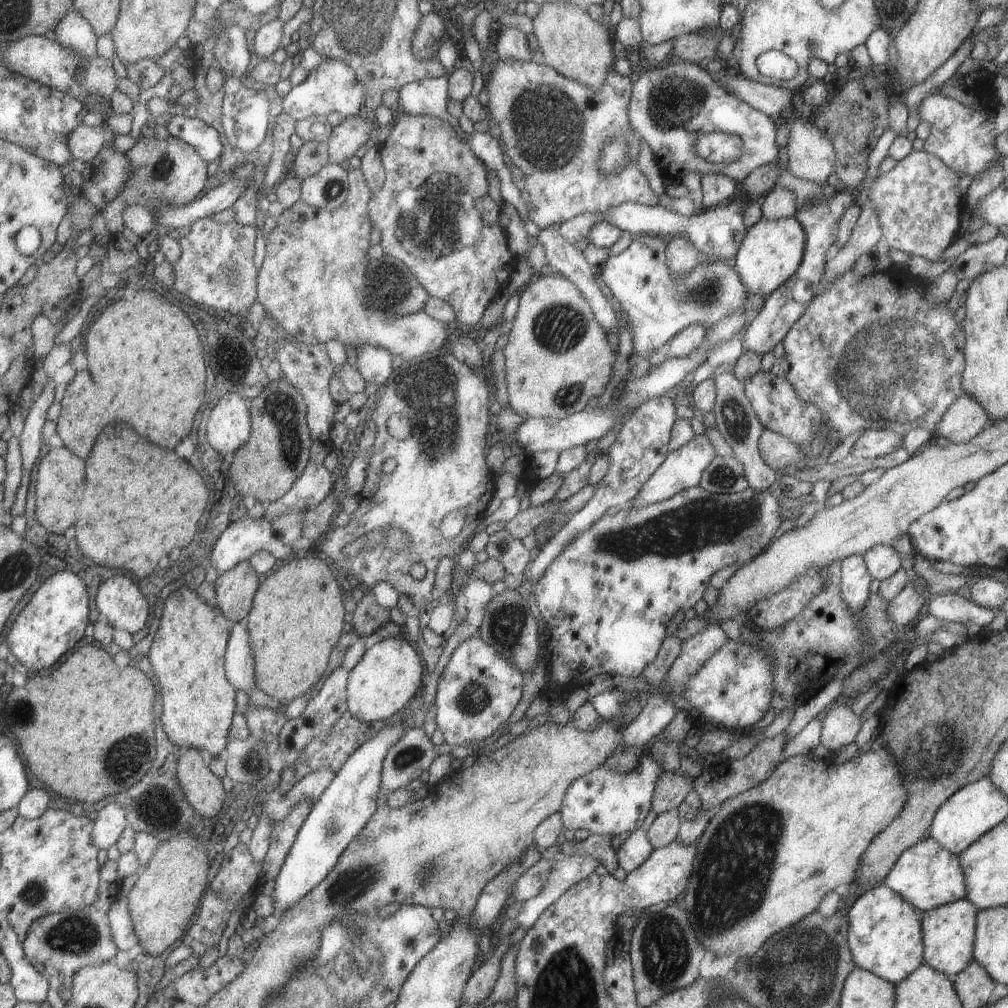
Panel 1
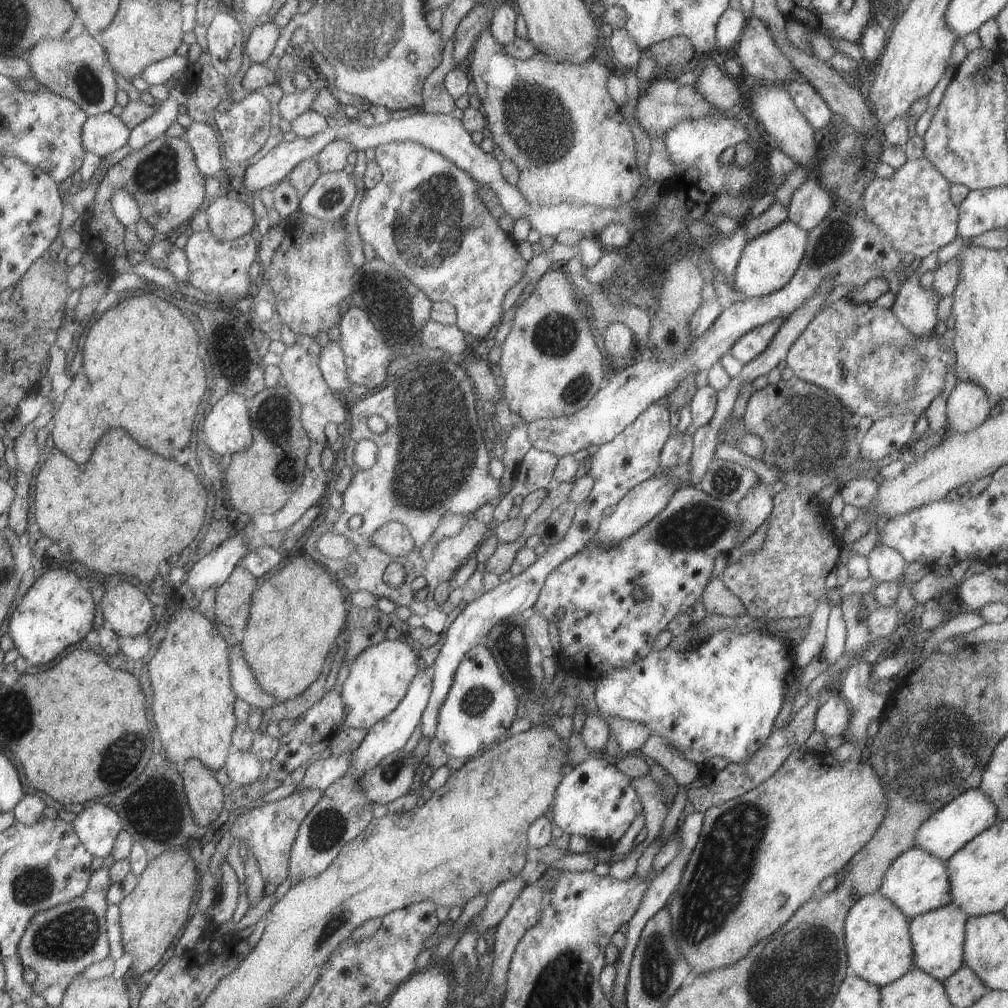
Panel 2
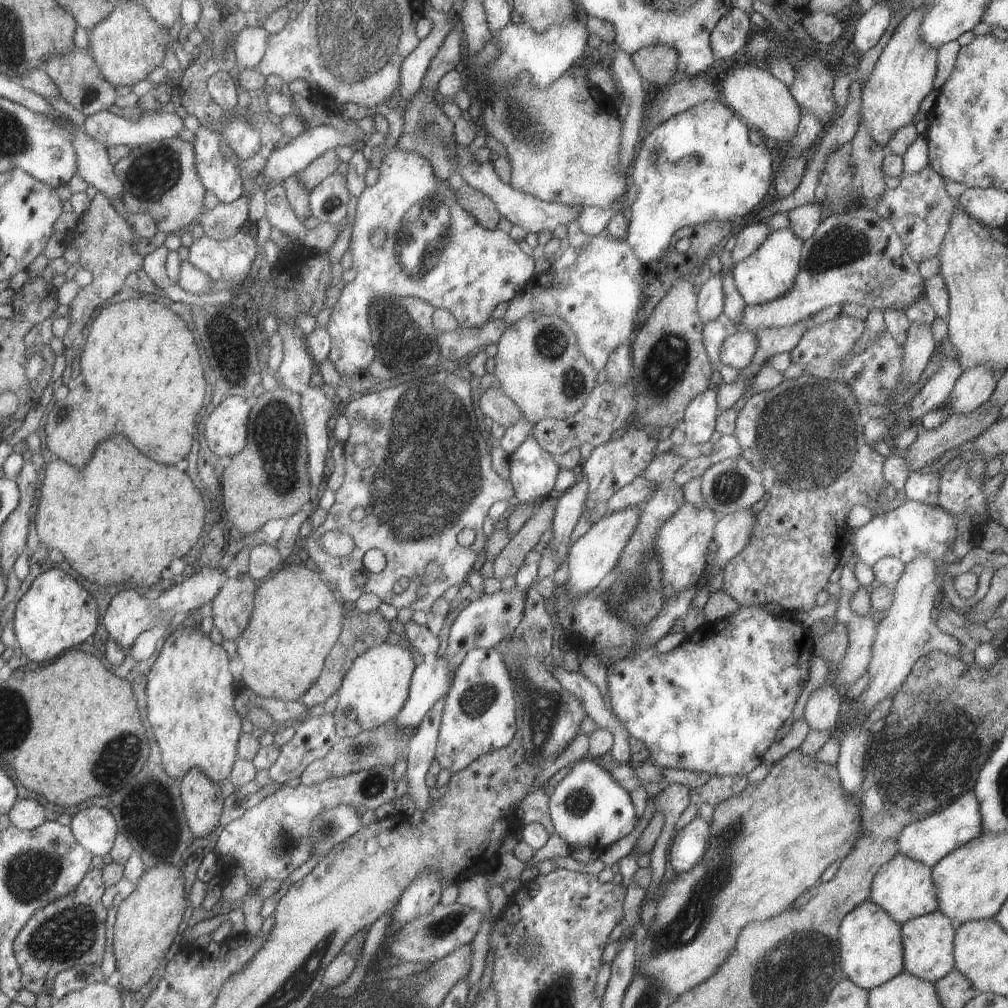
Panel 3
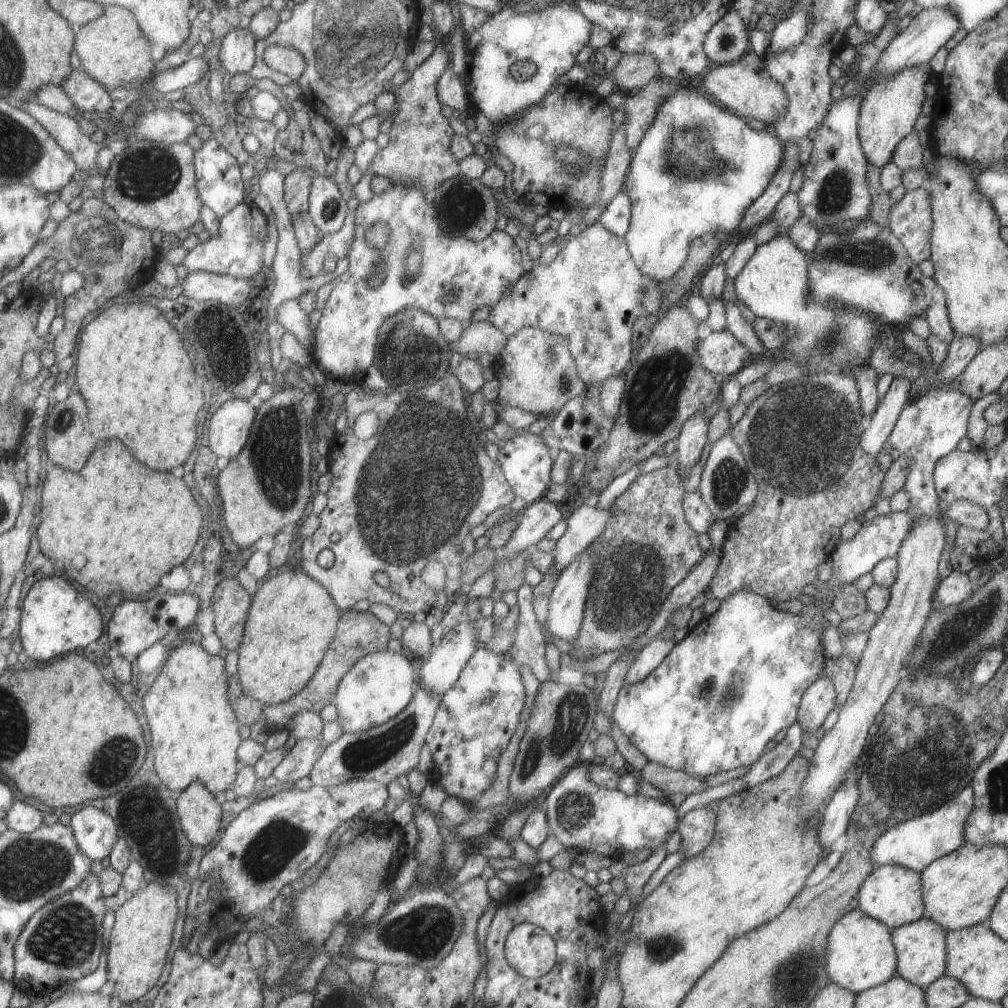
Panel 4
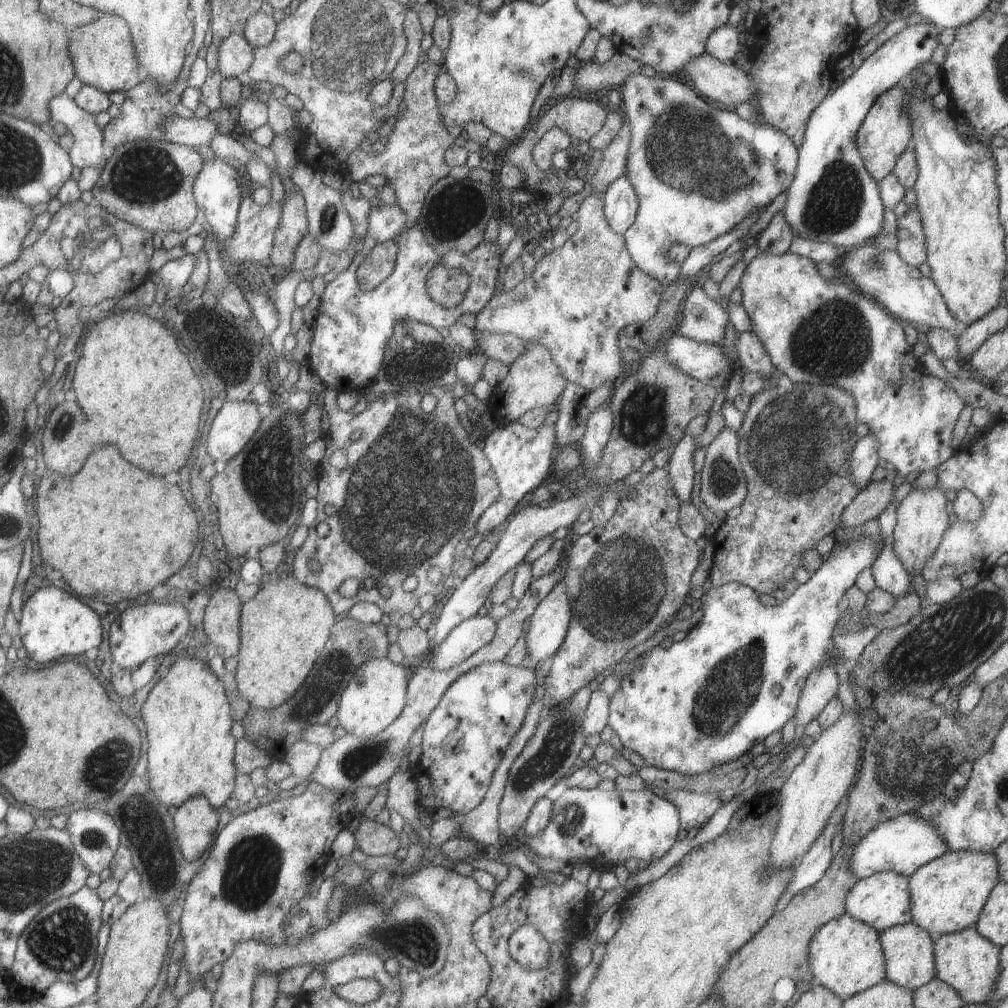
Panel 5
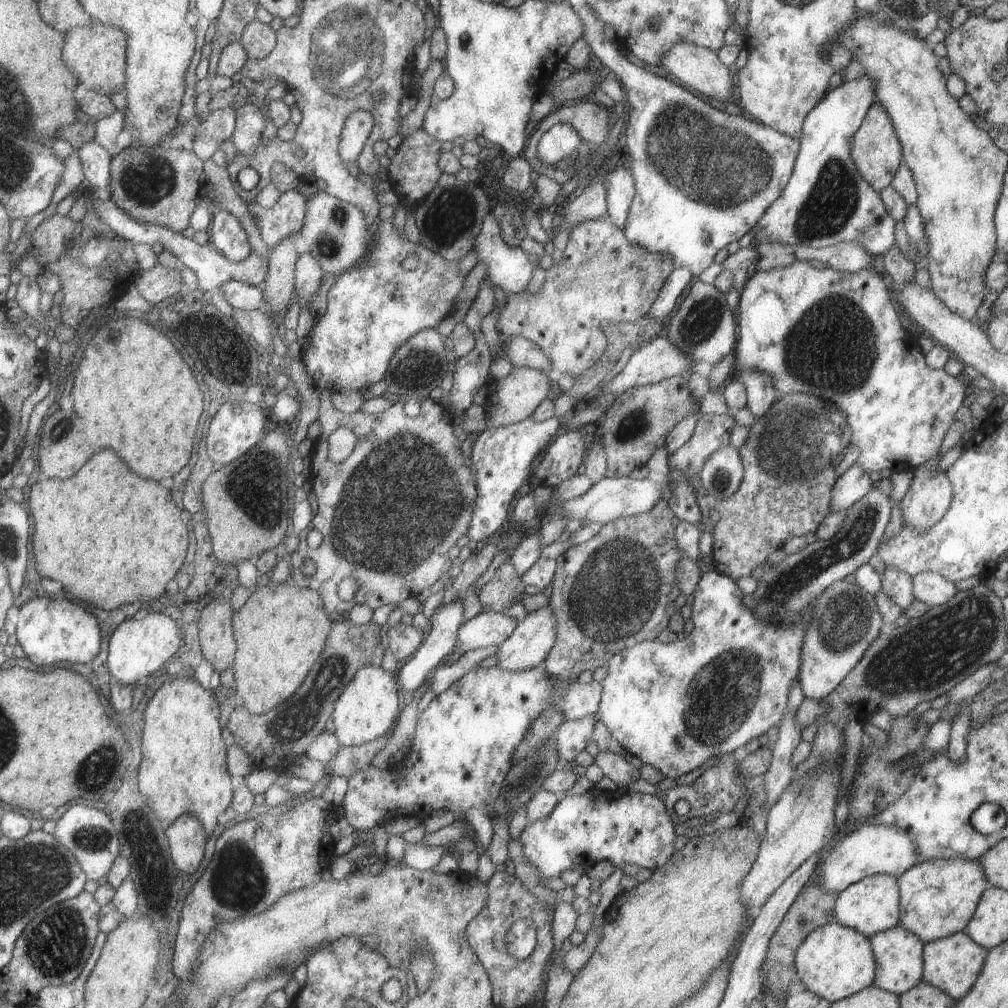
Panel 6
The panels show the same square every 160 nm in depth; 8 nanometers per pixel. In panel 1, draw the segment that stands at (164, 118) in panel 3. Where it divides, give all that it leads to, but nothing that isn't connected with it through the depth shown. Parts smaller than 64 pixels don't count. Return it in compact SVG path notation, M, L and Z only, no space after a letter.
M105 122L97 127L89 127L81 123L68 136L68 145L74 158L86 163L95 158L105 145L113 143L116 136L116 132Z

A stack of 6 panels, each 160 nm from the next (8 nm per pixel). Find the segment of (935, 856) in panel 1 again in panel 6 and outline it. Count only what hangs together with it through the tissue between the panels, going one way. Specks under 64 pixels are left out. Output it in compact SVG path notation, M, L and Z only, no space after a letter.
M877 873L862 878L859 882L850 884L847 888L838 892L833 907L834 920L843 926L854 928L857 932L869 938L876 932L900 924L899 899L900 892L896 877L885 873Z

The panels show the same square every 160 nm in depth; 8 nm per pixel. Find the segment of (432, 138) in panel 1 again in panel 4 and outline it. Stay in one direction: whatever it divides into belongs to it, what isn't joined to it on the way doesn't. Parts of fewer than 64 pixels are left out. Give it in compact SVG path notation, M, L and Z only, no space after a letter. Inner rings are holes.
M390 181L383 192L374 194L367 201L359 201L353 213L354 239L346 254L348 267L339 277L329 280L333 289L321 310L312 346L313 361L323 366L323 373L327 378L345 380L352 384L359 382L364 370L373 362L377 329L390 314L405 307L419 307L437 320L449 317L465 324L477 308L492 307L503 298L524 273L520 250L514 237L509 236L505 230L497 229L480 241L472 241L461 235L448 235L438 224L435 204L425 198L417 185ZM373 222L385 222L391 228L387 244L381 250L367 246L366 240L363 240L363 230ZM379 260L383 263L382 281L376 286L369 286L366 279L375 271ZM447 295L453 295L453 301L447 301Z

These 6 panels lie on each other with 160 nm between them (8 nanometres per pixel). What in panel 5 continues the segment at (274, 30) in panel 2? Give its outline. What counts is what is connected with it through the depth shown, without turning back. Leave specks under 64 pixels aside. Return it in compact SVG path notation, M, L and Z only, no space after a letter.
M232 32L219 43L219 72L223 78L235 78L251 66L253 47L242 33Z

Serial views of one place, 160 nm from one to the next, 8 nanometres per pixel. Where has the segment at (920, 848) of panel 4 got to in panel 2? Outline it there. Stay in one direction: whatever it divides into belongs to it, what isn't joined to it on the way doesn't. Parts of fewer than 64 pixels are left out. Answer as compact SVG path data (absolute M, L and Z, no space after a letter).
M979 787L966 790L939 810L932 812L931 816L921 823L915 835L915 845L946 861L952 854L963 848L966 842L995 823L998 820L997 814L992 800L988 799Z

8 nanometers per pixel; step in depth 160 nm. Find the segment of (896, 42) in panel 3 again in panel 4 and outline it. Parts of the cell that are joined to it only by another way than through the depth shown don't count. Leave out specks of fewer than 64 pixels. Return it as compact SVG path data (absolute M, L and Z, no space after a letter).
M929 63L903 68L885 80L873 82L863 92L857 120L857 136L867 164L871 164L879 170L883 168L889 160L892 160L895 146L907 134L914 131L915 122L921 113L921 104L923 104L925 96L924 83L934 79L932 72L931 78L928 78L929 72L931 72Z

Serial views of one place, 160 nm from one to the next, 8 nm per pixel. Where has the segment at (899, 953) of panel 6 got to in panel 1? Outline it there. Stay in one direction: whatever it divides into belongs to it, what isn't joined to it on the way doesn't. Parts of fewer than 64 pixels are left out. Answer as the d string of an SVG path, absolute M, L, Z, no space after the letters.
M966 898L922 912L920 921L923 963L953 978L954 975L973 961L972 950L974 947L976 912L975 906Z

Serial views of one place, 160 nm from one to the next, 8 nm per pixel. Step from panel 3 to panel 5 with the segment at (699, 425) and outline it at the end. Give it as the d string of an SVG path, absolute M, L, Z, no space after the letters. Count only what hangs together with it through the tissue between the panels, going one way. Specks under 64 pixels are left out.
M684 434L681 440L672 448L668 465L669 478L671 479L671 488L675 496L680 500L680 504L690 501L689 493L693 486L693 450L694 437Z

